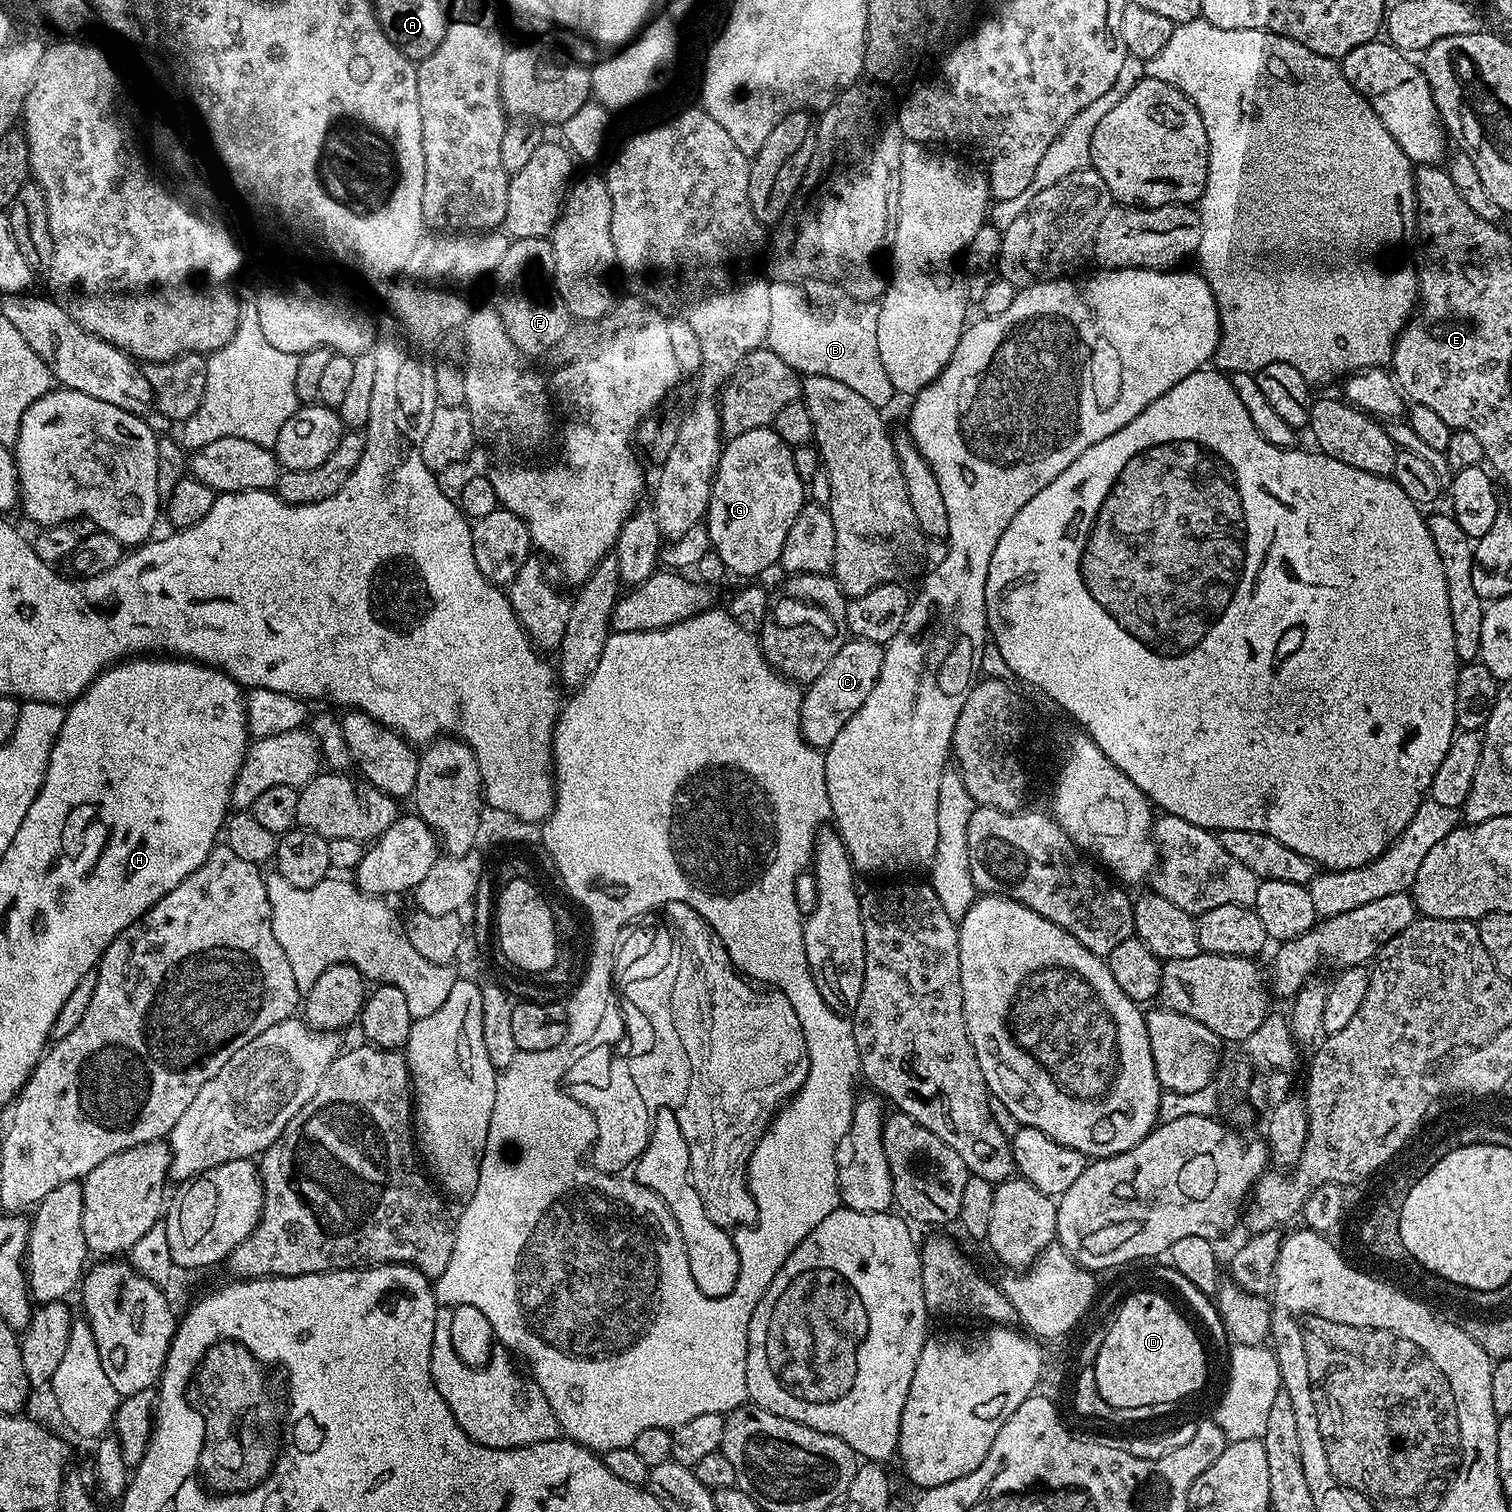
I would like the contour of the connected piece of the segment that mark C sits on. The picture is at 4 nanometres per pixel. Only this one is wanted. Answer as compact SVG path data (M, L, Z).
M849 638L842 650L834 654L834 662L830 662L830 666L826 666L826 670L822 670L822 674L818 674L818 678L807 685L800 702L800 732L810 747L826 750L834 738L838 738L842 726L846 726L862 702L870 698L883 662L884 648L881 645Z

